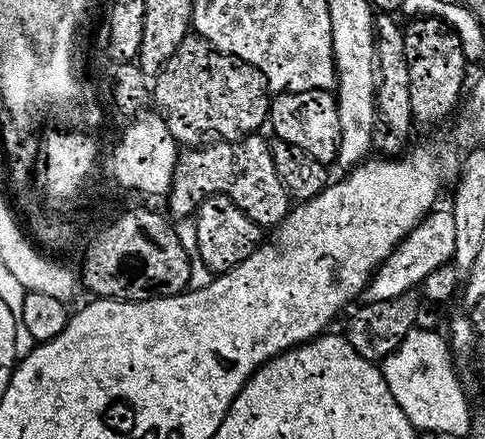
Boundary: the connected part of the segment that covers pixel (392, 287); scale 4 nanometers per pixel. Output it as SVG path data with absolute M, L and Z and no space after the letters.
M435 208L394 250L394 254L374 275L364 295L367 303L395 300L410 291L417 291L442 265L455 261L457 224L453 209Z

